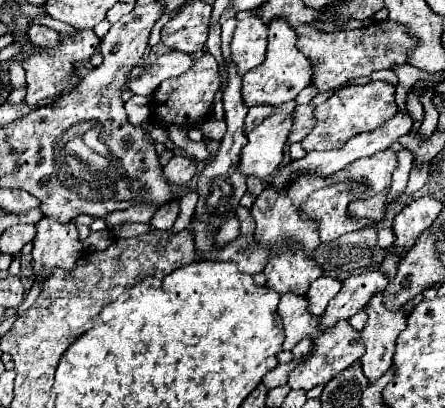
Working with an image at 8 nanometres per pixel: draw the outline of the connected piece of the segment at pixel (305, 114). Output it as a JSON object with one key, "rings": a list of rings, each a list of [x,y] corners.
{"rings":[[[309,104],[299,105],[292,113],[292,131],[288,135],[288,143],[300,141],[310,127],[314,127],[314,109]]]}

